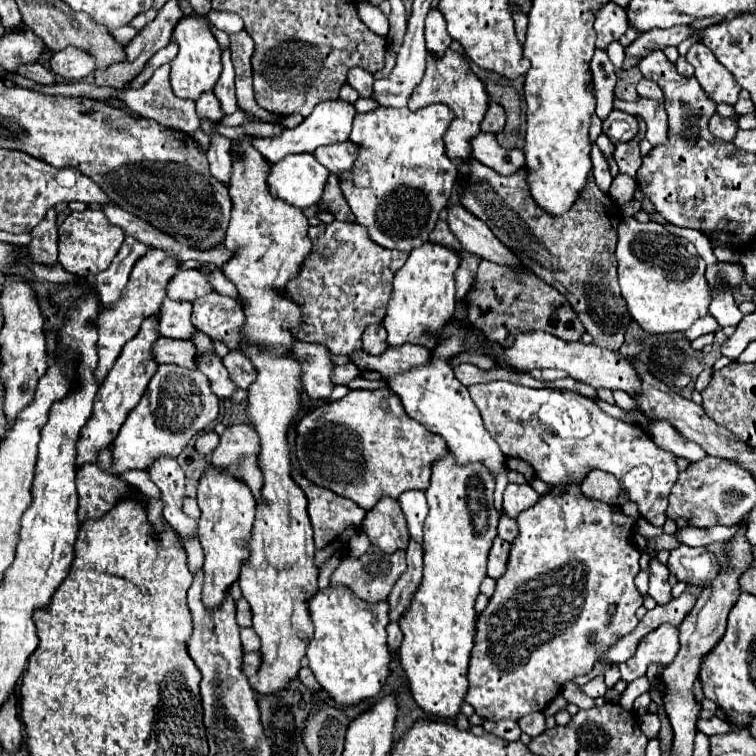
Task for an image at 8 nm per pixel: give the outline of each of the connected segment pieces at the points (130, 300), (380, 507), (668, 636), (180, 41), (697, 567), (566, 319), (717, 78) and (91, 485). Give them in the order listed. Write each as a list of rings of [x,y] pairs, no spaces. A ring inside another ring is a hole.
[[[150,246],[148,252],[144,254],[144,258],[140,258],[140,262],[136,262],[136,266],[132,268],[130,280],[122,292],[122,298],[116,302],[116,306],[102,308],[102,312],[96,320],[96,324],[98,324],[98,356],[100,356],[98,368],[96,368],[98,382],[102,382],[104,376],[110,372],[110,368],[112,368],[114,360],[118,358],[120,350],[124,348],[124,344],[136,336],[142,320],[160,310],[160,302],[164,302],[164,298],[166,298],[166,286],[178,270],[180,270],[180,262],[176,258],[164,254],[164,250],[156,250]]]
[[[382,498],[364,518],[362,530],[368,534],[370,542],[382,552],[392,554],[408,546],[410,534],[398,500]]]
[[[660,626],[660,628],[652,630],[648,636],[644,636],[638,642],[636,654],[628,662],[618,666],[622,672],[622,680],[632,682],[632,680],[644,676],[650,664],[656,664],[658,668],[668,666],[676,658],[679,650],[678,627]]]
[[[198,14],[182,18],[172,32],[172,40],[178,44],[178,56],[170,62],[170,66],[172,66],[170,84],[178,98],[196,100],[202,92],[208,92],[214,88],[214,84],[222,72],[220,44],[208,26],[208,20]]]
[[[680,544],[678,548],[670,550],[668,558],[668,570],[674,574],[680,582],[686,582],[690,586],[708,586],[712,578],[716,578],[722,572],[722,564],[716,560],[712,552],[706,548],[690,548]]]
[[[482,260],[478,266],[476,280],[468,294],[468,318],[474,328],[486,334],[488,340],[498,342],[500,346],[510,346],[514,342],[514,334],[522,330],[542,330],[550,332],[562,340],[580,340],[584,334],[584,326],[564,294],[560,294],[554,286],[542,282],[532,272],[518,272],[516,268],[494,264]],[[512,274],[516,280],[512,280]]]
[[[696,42],[690,46],[686,60],[694,66],[694,76],[700,82],[702,90],[716,102],[716,104],[730,104],[738,102],[740,86],[732,78],[732,74],[720,66],[718,58],[704,46],[704,42]]]
[[[82,464],[76,474],[76,486],[80,522],[84,522],[84,518],[100,518],[130,490],[124,480],[100,470],[98,464]]]

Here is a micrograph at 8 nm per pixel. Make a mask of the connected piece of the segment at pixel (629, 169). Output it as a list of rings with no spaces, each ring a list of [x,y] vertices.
[[[636,118],[636,120],[638,120],[638,126],[640,126],[638,136],[632,138],[632,142],[620,142],[616,146],[616,152],[614,152],[614,160],[620,168],[620,172],[624,172],[632,178],[636,176],[636,172],[642,166],[642,156],[640,156],[640,150],[638,150],[638,142],[644,138],[644,130],[646,130],[644,120],[640,120],[640,118]]]

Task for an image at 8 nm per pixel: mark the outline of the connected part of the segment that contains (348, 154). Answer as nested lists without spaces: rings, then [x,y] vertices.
[[[342,142],[336,146],[320,146],[320,150],[314,150],[314,156],[332,174],[340,174],[354,166],[358,158],[358,150],[360,146],[356,146],[354,142]]]

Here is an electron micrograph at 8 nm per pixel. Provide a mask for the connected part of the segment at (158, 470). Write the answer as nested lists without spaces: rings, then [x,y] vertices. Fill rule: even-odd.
[[[156,458],[152,466],[146,470],[150,480],[160,488],[164,502],[164,518],[178,532],[180,540],[192,536],[196,532],[196,520],[182,514],[182,498],[184,498],[184,472],[178,466],[176,458]]]

